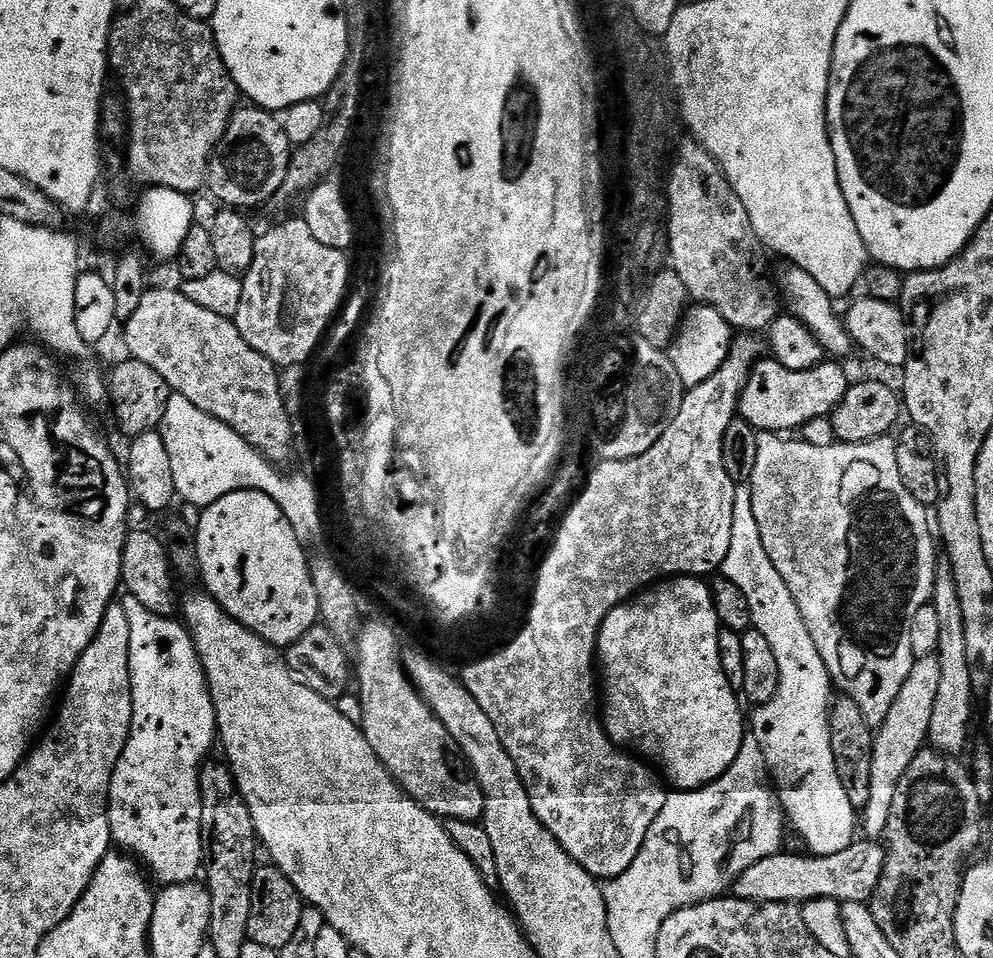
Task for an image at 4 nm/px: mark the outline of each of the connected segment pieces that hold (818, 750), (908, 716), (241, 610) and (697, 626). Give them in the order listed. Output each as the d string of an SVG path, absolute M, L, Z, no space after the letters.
M733 523L730 550L722 565L722 573L727 582L742 597L746 612L750 617L751 627L760 631L759 639L770 646L776 663L776 692L770 702L759 705L750 720L751 739L758 742L763 767L778 793L778 804L782 809L787 823L804 839L807 850L813 857L836 855L854 844L852 835L858 832L858 814L848 801L846 790L836 773L834 754L830 742L830 709L833 707L832 692L834 685L828 675L828 667L822 662L814 642L810 638L804 619L796 608L796 602L780 577L772 571L772 563L764 554L757 534L751 523Z
M928 654L913 659L912 669L902 682L902 690L898 690L898 698L894 698L894 706L890 706L890 714L874 732L872 742L872 761L870 762L870 798L862 810L862 832L876 838L885 831L887 818L890 815L894 794L907 768L914 762L915 756L928 744L930 717L934 714L934 698L938 696L938 681L942 678L940 660L935 654Z
M251 490L231 492L203 509L199 516L200 521L194 524L198 576L201 581L204 579L207 595L220 605L225 617L260 637L265 645L273 644L280 650L286 650L317 627L320 611L310 566L304 558L305 545L300 543L288 519L271 498Z
M673 578L647 589L631 602L619 604L602 622L600 636L596 640L598 668L599 671L600 668L604 671L604 680L602 676L602 728L607 739L624 750L628 750L633 740L640 747L641 754L649 756L668 775L669 782L681 793L694 792L698 788L704 788L707 784L713 784L732 765L734 758L738 758L738 750L744 745L746 739L746 724L745 721L744 724L740 721L741 701L737 693L730 687L720 659L722 625L714 611L714 594L704 584L707 583L700 578Z

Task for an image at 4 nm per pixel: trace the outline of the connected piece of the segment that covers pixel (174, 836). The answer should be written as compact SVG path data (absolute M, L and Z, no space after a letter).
M131 598L123 601L126 622L130 622L130 678L132 679L132 725L126 746L122 750L122 758L118 758L118 766L112 775L110 790L108 791L108 829L111 832L111 839L117 849L131 854L133 857L145 860L152 867L152 872L161 880L164 886L175 884L187 884L195 881L196 876L201 875L204 855L202 854L202 834L200 823L202 822L202 808L200 806L200 769L205 763L204 760L211 750L212 744L217 743L218 733L216 730L216 712L212 708L212 696L208 693L208 685L204 679L204 671L200 667L200 660L196 657L196 650L192 647L192 638L188 630L181 624L175 624L175 619L164 616L155 616L140 605L137 600Z

